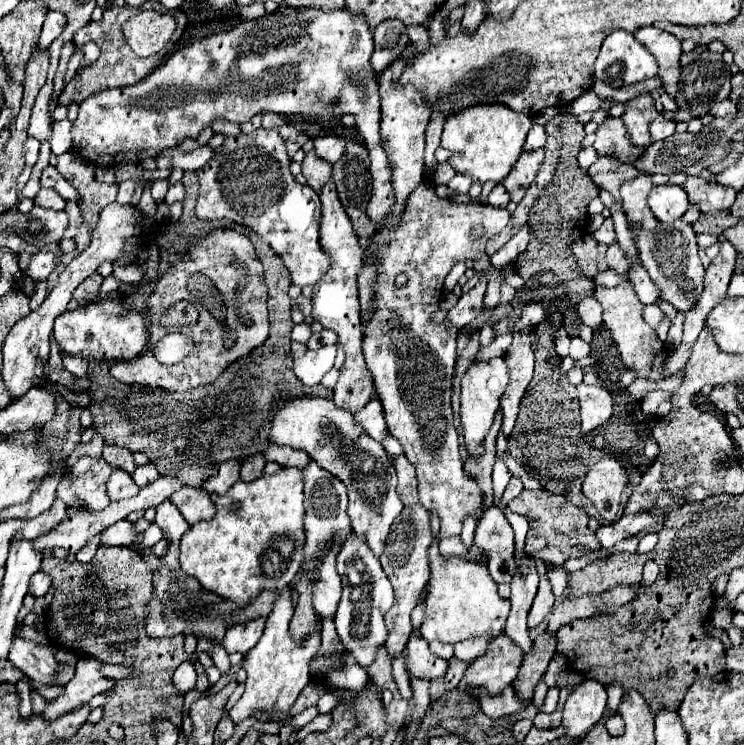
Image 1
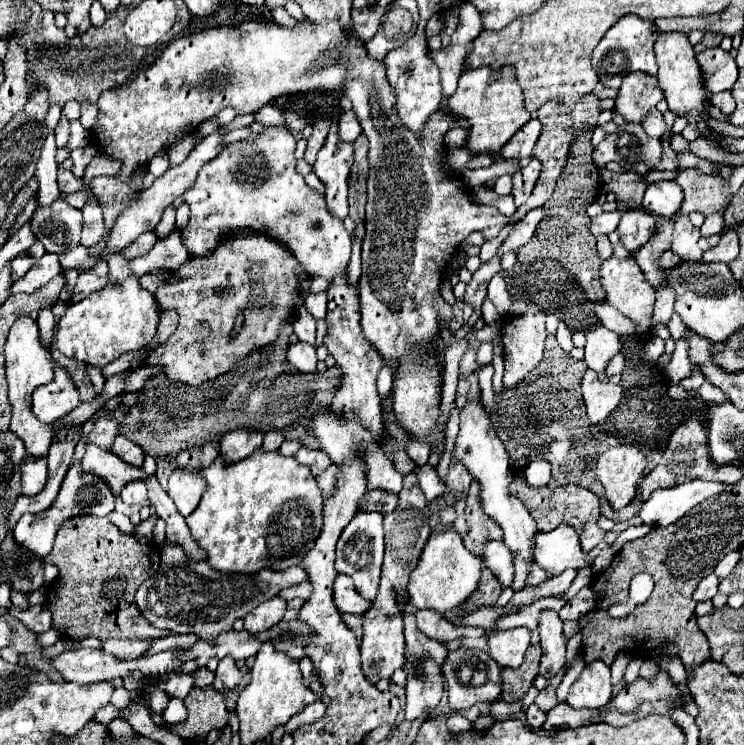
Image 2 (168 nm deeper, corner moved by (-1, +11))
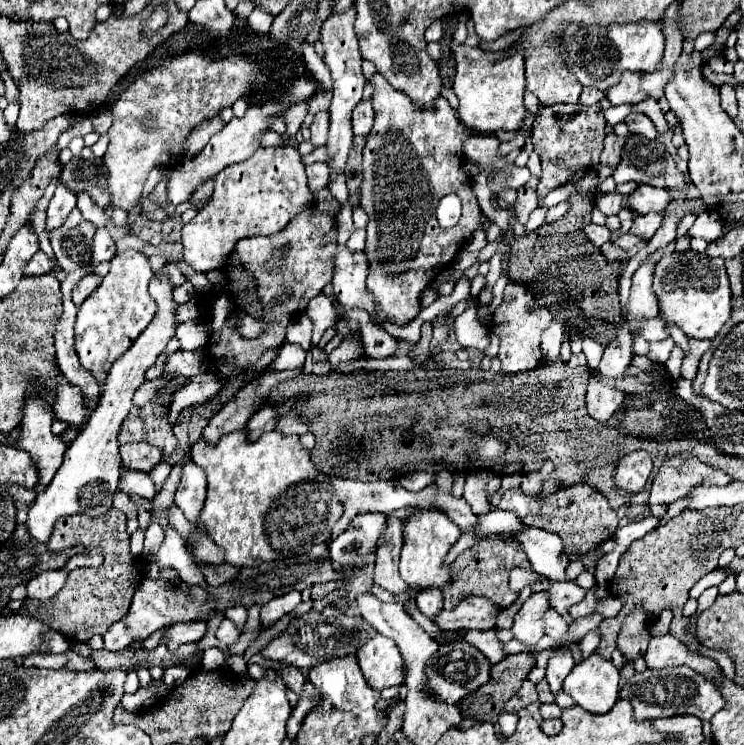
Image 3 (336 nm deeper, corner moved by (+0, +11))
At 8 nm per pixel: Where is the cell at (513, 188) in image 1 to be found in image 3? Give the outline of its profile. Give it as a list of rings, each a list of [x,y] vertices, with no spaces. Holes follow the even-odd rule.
[[[531,177],[531,181],[527,181],[527,185],[523,185],[523,189],[519,189],[517,193],[517,201],[513,205],[513,211],[519,219],[521,225],[527,223],[529,213],[537,207],[537,195],[535,195],[535,187],[537,187],[537,177]]]

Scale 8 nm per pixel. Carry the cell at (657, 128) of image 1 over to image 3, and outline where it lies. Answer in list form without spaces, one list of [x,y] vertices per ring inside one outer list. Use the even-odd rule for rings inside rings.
[[[629,113],[625,117],[625,123],[627,123],[631,133],[641,133],[647,139],[655,139],[657,137],[657,129],[655,129],[653,121],[647,115],[643,115],[643,113]]]

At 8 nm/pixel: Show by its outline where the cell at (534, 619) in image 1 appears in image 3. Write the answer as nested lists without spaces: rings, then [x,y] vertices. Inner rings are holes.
[[[553,647],[553,653],[547,661],[547,681],[549,681],[553,693],[557,693],[561,689],[563,679],[569,675],[573,665],[575,665],[575,661],[567,647]]]

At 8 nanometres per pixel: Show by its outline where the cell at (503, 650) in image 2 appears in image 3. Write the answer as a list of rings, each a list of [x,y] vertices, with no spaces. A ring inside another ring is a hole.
[[[533,593],[513,619],[513,625],[509,629],[513,633],[513,639],[525,645],[535,645],[545,635],[541,615],[549,607],[551,605],[547,603],[547,593]]]

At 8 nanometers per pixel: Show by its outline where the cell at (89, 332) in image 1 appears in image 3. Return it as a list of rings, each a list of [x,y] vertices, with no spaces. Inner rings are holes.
[[[123,251],[111,259],[111,269],[103,277],[103,283],[79,307],[75,319],[75,351],[85,369],[93,373],[107,373],[113,361],[121,357],[151,323],[157,309],[147,291],[151,277],[153,271],[141,251]]]

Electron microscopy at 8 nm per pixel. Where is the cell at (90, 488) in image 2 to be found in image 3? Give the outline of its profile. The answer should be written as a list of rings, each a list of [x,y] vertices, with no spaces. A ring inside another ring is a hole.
[[[153,277],[149,283],[149,293],[157,303],[157,313],[151,321],[151,325],[141,333],[141,337],[113,363],[111,371],[107,373],[103,395],[99,401],[99,407],[91,415],[91,421],[87,427],[77,435],[75,443],[65,451],[63,463],[57,469],[53,481],[49,483],[47,491],[35,499],[35,503],[29,509],[27,515],[27,529],[29,533],[41,541],[47,543],[51,537],[51,531],[55,523],[61,517],[85,513],[87,517],[99,517],[107,513],[107,509],[113,507],[113,495],[117,491],[117,481],[121,477],[121,457],[119,457],[119,445],[117,435],[123,419],[127,417],[129,409],[133,407],[131,399],[137,387],[143,383],[145,371],[155,363],[157,355],[165,349],[167,341],[175,335],[175,307],[173,301],[173,285],[165,277]]]

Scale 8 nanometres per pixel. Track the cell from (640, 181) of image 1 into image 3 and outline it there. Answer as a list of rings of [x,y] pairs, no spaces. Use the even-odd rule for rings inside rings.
[[[643,263],[633,275],[633,287],[631,287],[631,297],[627,305],[629,325],[633,333],[639,329],[641,319],[659,315],[659,301],[655,299],[655,291],[651,289],[655,265],[657,263]]]

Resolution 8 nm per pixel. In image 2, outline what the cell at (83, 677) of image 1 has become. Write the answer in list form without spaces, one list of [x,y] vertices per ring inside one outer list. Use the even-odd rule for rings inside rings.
[[[146,637],[146,639],[108,639],[102,651],[108,651],[108,653],[128,661],[128,659],[136,659],[136,657],[144,655],[152,647],[154,641],[156,641],[154,637]]]

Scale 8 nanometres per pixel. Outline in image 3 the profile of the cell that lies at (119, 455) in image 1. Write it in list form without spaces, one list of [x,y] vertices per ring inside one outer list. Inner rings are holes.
[[[125,443],[119,447],[123,467],[131,471],[149,471],[161,461],[161,451],[149,443]]]

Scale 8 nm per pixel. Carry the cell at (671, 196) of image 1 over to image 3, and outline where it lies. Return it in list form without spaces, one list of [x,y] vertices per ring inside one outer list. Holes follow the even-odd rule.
[[[639,185],[627,197],[627,205],[631,209],[635,209],[639,215],[647,215],[651,211],[663,213],[669,203],[671,203],[671,191],[669,189],[651,187],[651,185]]]

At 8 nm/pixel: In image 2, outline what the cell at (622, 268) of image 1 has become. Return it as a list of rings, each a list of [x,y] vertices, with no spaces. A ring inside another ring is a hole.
[[[628,209],[618,225],[618,233],[620,233],[620,243],[624,247],[628,247],[632,253],[636,249],[640,249],[654,231],[656,225],[656,217],[642,211],[642,209]]]

